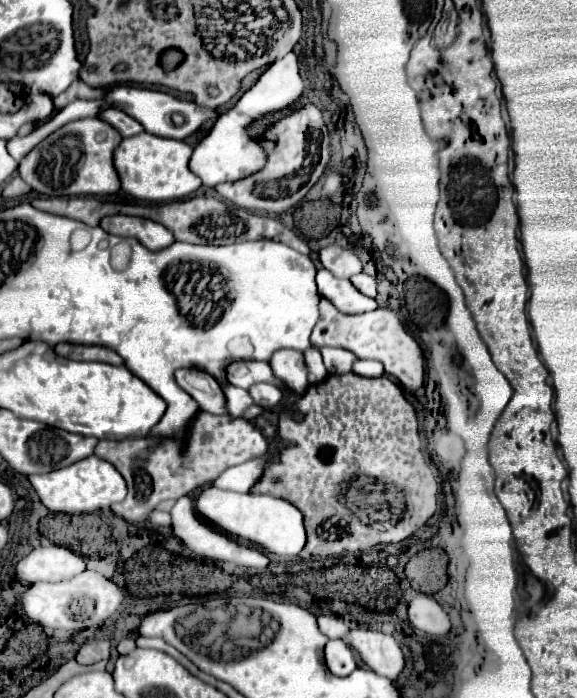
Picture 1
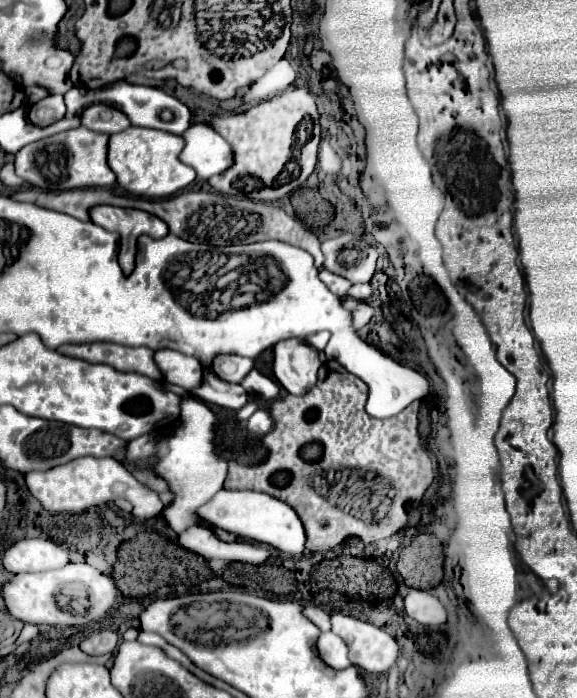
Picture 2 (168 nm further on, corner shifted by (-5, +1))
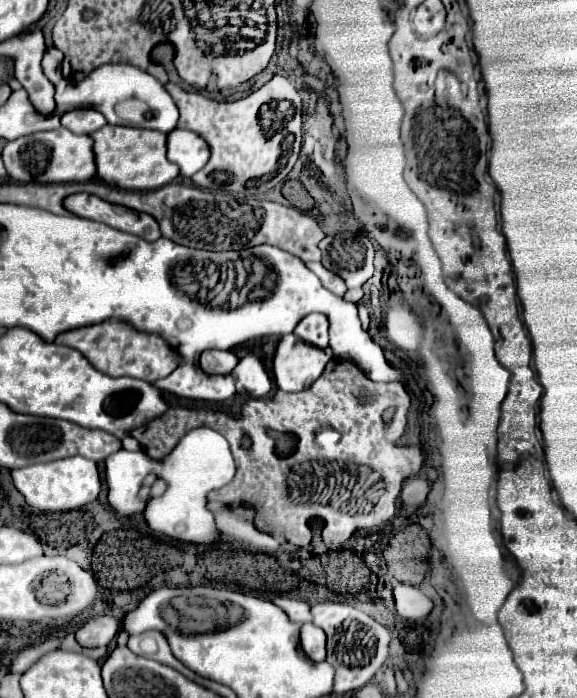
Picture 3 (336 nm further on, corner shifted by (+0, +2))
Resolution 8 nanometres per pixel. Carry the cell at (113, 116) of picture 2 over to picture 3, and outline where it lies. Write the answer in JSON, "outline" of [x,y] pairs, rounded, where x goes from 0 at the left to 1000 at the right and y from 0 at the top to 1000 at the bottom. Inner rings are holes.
{"outline":[[[125,156],[107,165],[107,182],[121,185],[125,191],[156,193],[184,179],[184,170],[166,156]]]}

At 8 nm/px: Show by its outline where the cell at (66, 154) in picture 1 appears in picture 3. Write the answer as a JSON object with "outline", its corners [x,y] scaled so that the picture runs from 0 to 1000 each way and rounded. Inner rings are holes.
{"outline":[[[101,182],[94,188],[69,188],[69,191],[55,191],[55,193],[14,202],[3,213],[3,228],[14,251],[35,262],[153,259],[166,251],[156,193],[132,193],[111,182]]]}

